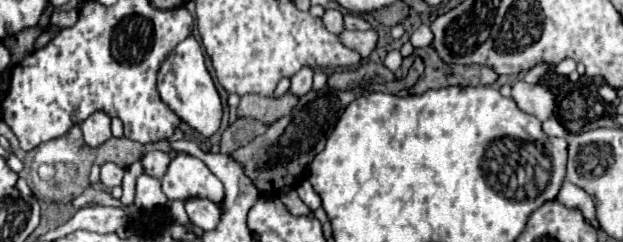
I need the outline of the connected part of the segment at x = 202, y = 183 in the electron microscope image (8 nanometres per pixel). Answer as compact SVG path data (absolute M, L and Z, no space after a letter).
M176 154L162 178L162 190L168 200L206 198L218 208L224 200L224 184L208 170L208 166L190 154Z

